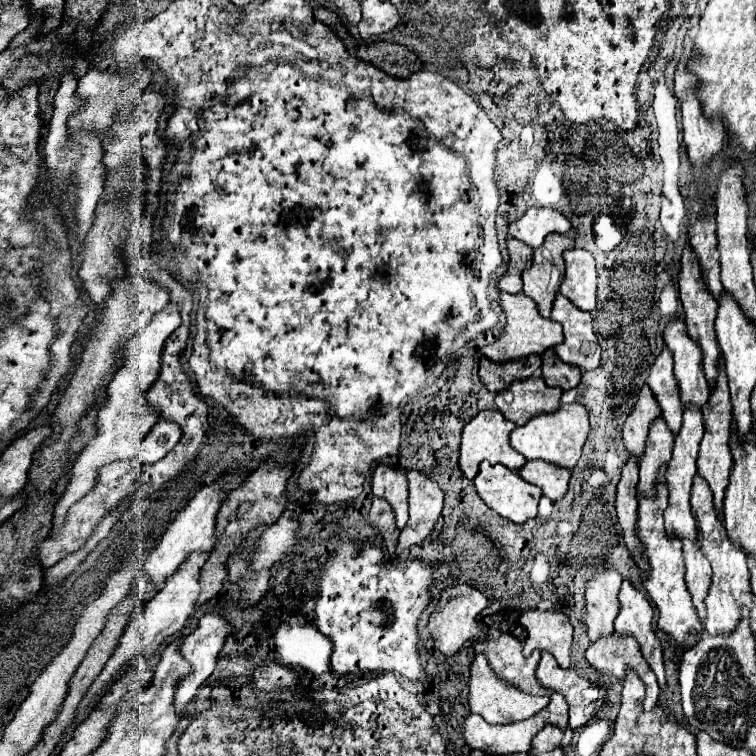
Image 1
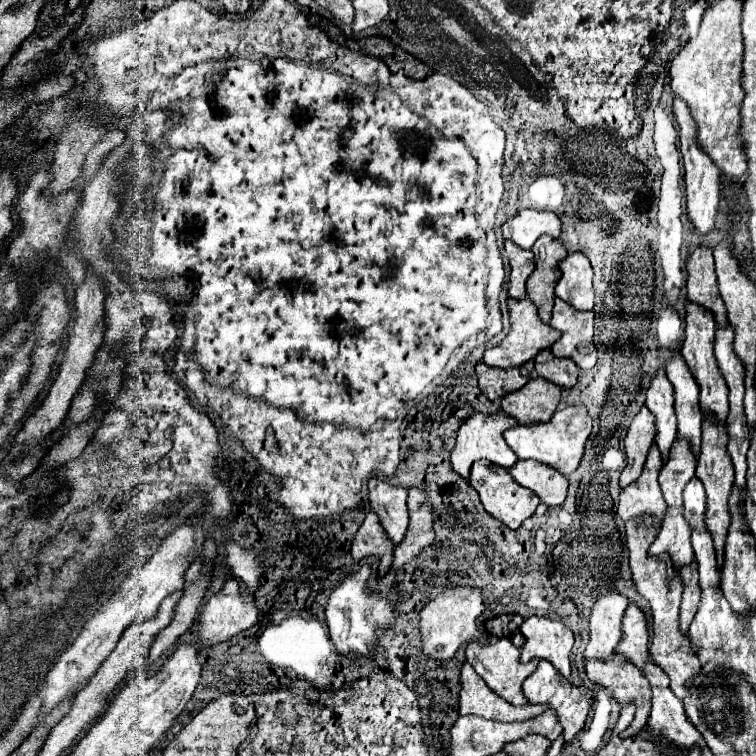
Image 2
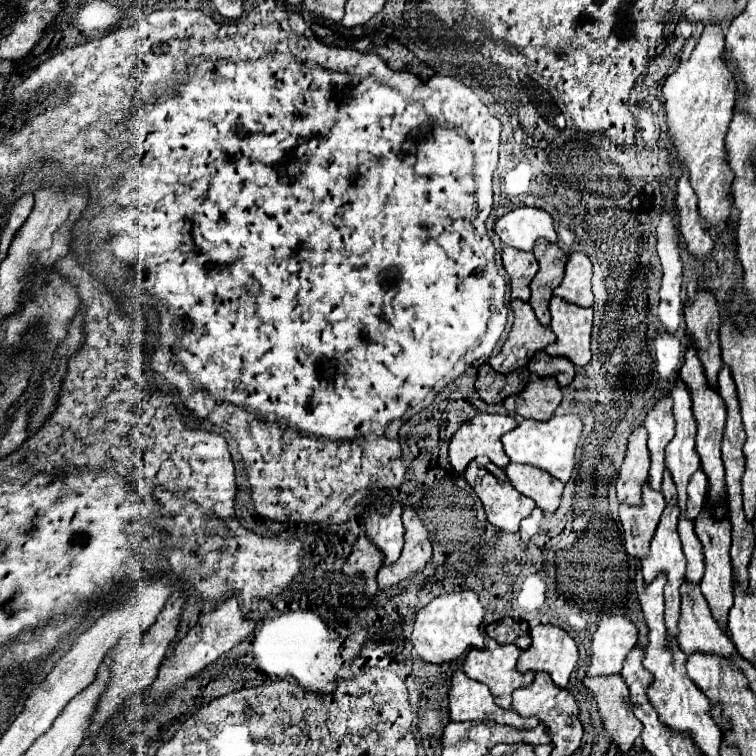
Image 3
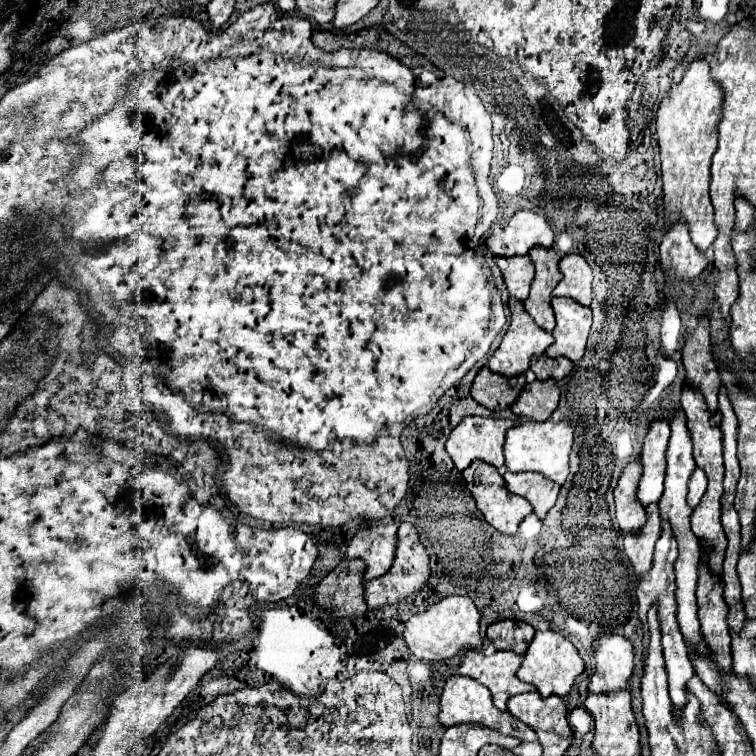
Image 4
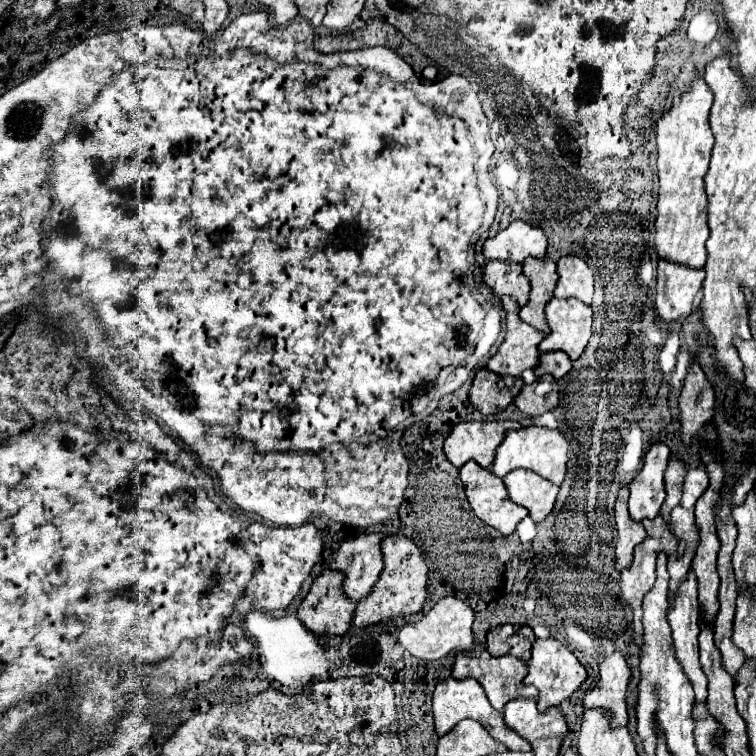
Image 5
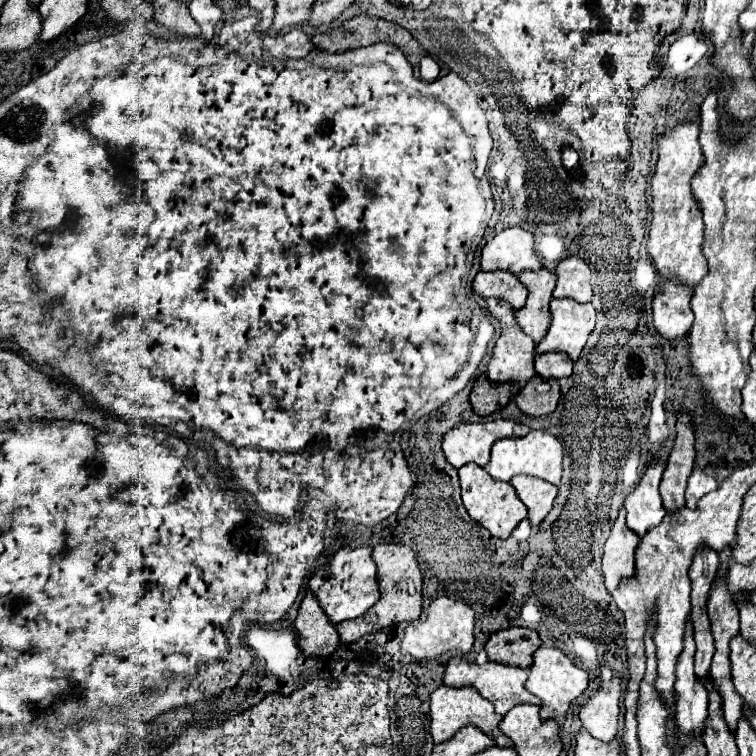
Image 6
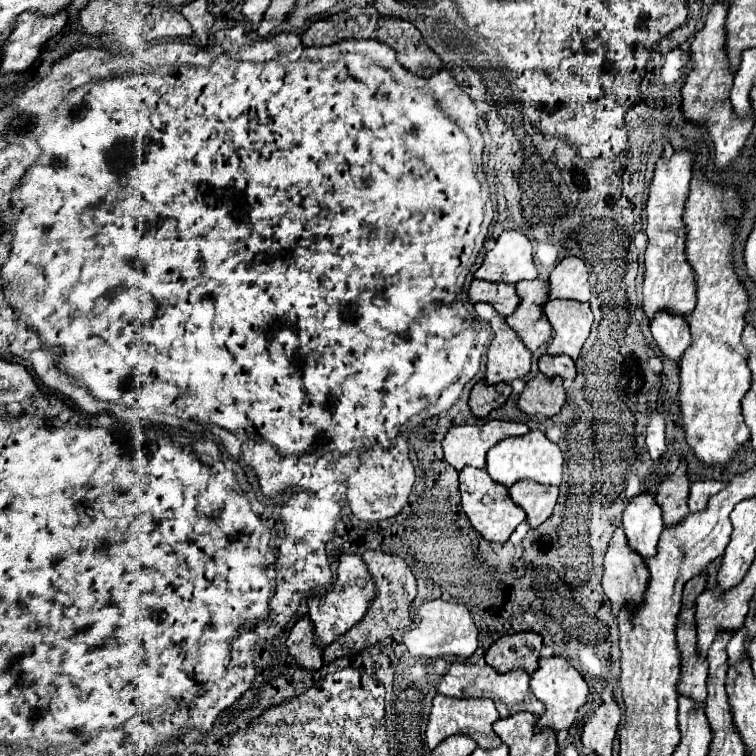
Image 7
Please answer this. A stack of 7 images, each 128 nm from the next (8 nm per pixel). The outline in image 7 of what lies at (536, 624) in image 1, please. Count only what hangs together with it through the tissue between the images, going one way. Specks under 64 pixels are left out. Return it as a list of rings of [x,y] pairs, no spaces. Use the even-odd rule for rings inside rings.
[[[558,656],[540,658],[540,666],[532,674],[530,688],[532,688],[534,696],[546,706],[546,712],[538,718],[538,730],[552,728],[554,732],[560,732],[560,730],[566,730],[568,732],[570,726],[576,720],[578,710],[588,700],[588,686],[584,682],[584,678],[580,676],[580,672],[574,666],[570,666],[564,658],[558,658]]]

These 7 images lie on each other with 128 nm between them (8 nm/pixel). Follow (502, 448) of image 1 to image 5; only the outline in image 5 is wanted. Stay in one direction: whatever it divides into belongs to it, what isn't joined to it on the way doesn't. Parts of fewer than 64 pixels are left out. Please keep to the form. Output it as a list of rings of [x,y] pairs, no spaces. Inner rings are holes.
[[[512,420],[460,422],[446,438],[444,454],[456,468],[460,468],[466,460],[474,460],[482,468],[488,468],[506,432],[518,430],[520,426],[522,426],[520,422],[512,422]]]

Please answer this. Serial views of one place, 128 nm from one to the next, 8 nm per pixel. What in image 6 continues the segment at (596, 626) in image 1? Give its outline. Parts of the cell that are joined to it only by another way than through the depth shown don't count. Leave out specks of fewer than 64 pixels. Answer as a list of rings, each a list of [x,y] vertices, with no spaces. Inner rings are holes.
[[[614,674],[608,684],[602,684],[582,708],[580,722],[582,728],[600,742],[612,742],[618,732],[618,714],[620,714],[620,676]]]

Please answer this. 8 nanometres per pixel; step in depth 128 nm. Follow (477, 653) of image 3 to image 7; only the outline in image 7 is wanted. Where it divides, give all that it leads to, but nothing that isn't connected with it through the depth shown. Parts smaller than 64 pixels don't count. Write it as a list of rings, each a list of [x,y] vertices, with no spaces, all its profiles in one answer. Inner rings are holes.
[[[454,662],[450,666],[448,674],[442,676],[442,680],[438,684],[438,692],[444,696],[456,696],[456,698],[490,698],[490,700],[494,700],[494,704],[500,712],[500,718],[508,718],[516,712],[532,712],[538,718],[544,714],[544,704],[540,700],[536,700],[536,696],[532,696],[530,674],[526,674],[524,670],[498,674],[490,666],[480,668],[478,664]]]

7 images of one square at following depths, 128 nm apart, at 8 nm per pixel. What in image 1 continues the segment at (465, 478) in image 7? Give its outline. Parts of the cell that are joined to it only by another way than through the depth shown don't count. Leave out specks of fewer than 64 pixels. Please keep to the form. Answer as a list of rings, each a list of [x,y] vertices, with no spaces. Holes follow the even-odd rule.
[[[484,460],[480,464],[478,476],[474,478],[474,484],[476,484],[476,490],[478,490],[480,498],[486,502],[486,506],[496,510],[500,516],[512,520],[514,524],[524,524],[526,520],[536,518],[536,514],[538,514],[538,500],[542,496],[540,488],[524,482],[516,472],[508,470],[506,466],[490,464],[490,462]]]

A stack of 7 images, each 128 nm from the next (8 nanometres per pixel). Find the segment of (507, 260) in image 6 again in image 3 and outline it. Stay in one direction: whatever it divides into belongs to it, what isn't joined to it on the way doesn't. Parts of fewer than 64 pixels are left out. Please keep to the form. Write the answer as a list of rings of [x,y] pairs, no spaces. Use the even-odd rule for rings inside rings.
[[[522,206],[506,216],[502,216],[494,232],[506,246],[514,246],[518,250],[532,250],[538,238],[546,238],[548,242],[556,242],[556,232],[552,226],[552,218],[548,212],[540,208]]]

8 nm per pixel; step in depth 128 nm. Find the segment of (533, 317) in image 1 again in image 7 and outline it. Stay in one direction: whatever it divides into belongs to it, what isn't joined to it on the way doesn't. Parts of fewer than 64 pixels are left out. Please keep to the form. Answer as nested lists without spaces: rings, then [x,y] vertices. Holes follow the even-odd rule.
[[[478,302],[476,314],[490,324],[494,330],[494,340],[488,348],[488,362],[486,362],[486,382],[512,382],[516,378],[524,378],[530,372],[530,358],[532,354],[516,336],[516,332],[506,324],[502,316],[494,312],[490,304]]]

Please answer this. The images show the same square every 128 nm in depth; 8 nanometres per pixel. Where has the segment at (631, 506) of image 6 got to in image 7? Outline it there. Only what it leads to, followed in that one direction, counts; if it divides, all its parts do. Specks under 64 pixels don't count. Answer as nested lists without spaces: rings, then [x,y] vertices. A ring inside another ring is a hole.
[[[652,494],[636,496],[624,510],[624,534],[628,546],[644,560],[656,556],[660,532],[664,530],[660,506]]]

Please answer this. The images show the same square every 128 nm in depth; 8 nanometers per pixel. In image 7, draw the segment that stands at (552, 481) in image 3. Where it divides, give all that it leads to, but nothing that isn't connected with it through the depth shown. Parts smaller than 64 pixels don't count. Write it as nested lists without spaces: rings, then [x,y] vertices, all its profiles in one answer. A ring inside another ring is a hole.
[[[520,480],[510,488],[512,500],[526,512],[532,528],[538,528],[552,514],[558,498],[558,486],[544,486],[534,480]]]

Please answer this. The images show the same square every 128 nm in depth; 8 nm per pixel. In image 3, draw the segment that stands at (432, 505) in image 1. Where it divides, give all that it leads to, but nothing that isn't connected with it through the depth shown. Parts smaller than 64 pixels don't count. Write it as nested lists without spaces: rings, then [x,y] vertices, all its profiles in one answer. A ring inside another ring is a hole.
[[[406,508],[402,514],[404,520],[404,550],[402,556],[398,558],[396,564],[380,568],[376,574],[376,582],[378,588],[390,588],[396,586],[398,582],[412,578],[416,572],[424,570],[424,566],[428,564],[430,556],[432,556],[432,544],[428,540],[428,532],[424,528],[424,524],[420,522],[420,518],[416,516],[416,512],[412,508]]]

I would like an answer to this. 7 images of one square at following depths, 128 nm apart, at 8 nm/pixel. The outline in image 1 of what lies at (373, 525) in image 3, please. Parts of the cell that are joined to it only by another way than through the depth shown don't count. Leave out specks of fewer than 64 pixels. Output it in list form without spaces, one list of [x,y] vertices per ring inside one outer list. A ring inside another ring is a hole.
[[[378,466],[374,476],[372,476],[372,494],[386,500],[394,514],[396,514],[396,526],[402,530],[408,522],[408,480],[406,474],[388,468],[388,466]]]

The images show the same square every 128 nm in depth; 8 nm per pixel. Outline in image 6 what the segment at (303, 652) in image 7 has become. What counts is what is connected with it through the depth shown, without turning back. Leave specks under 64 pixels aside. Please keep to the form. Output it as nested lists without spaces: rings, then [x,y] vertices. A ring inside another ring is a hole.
[[[310,590],[300,604],[294,626],[296,626],[298,646],[306,656],[326,658],[336,650],[338,646],[336,626],[324,616],[322,608],[316,602],[316,596]]]

